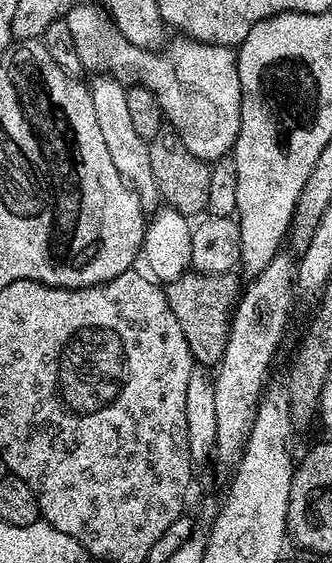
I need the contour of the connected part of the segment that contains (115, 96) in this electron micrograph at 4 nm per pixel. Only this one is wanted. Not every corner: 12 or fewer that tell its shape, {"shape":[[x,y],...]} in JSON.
{"shape":[[89,81],[92,110],[116,170],[143,209],[159,207],[150,145],[134,129],[127,85]]}

